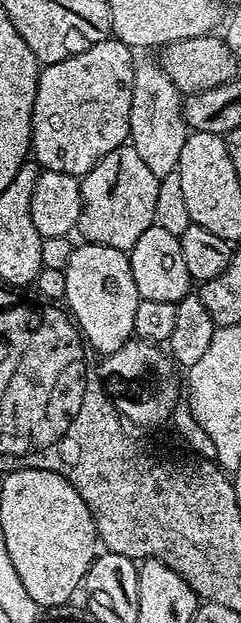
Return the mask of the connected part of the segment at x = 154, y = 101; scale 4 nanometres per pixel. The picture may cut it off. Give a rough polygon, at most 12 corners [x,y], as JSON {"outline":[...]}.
{"outline":[[156,61],[133,71],[128,141],[159,179],[191,133]]}

